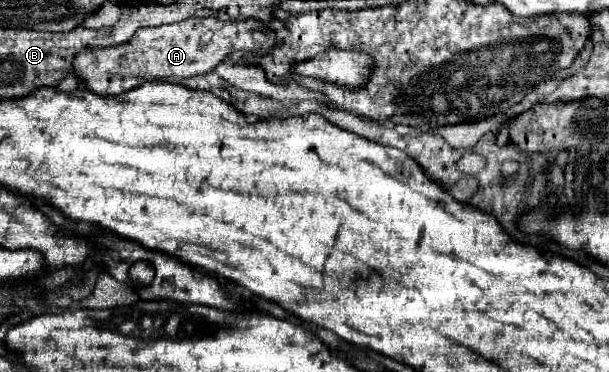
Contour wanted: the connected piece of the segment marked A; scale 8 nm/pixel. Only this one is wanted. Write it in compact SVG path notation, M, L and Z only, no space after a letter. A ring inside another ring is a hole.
M187 18L177 24L163 24L155 28L139 28L127 44L87 50L75 58L75 74L87 82L95 94L123 94L143 82L189 78L211 72L221 60L237 50L255 50L255 32L267 30L261 20L231 20L223 22L209 18Z

